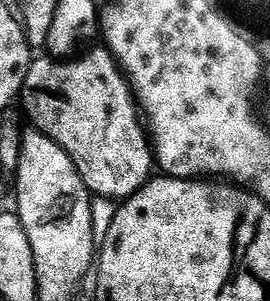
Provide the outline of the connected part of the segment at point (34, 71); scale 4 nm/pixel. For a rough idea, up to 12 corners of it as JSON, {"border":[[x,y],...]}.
{"border":[[109,48],[34,58],[20,106],[94,196],[154,178]]}

